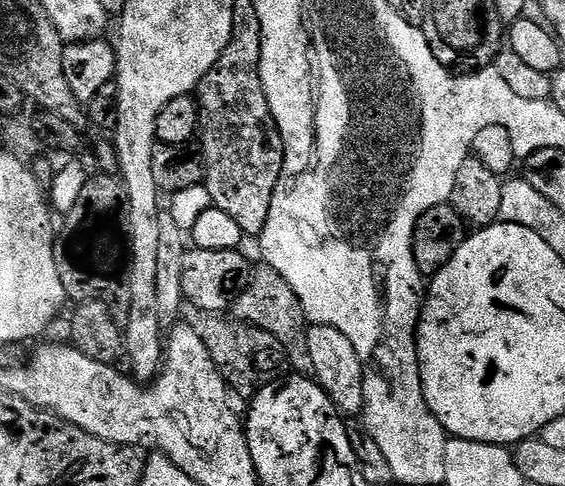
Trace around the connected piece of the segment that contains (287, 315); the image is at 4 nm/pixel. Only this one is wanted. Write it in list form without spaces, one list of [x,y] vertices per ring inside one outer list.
[[[259,266],[252,271],[249,282],[233,301],[233,316],[234,319],[241,320],[245,324],[252,324],[254,328],[259,328],[262,332],[273,334],[273,338],[281,342],[286,363],[288,365],[291,363],[296,373],[311,372],[313,358],[309,358],[309,338],[307,337],[309,321],[303,313],[297,294],[293,294],[293,286],[289,286],[289,282],[285,282],[285,278],[277,274],[277,270]]]

